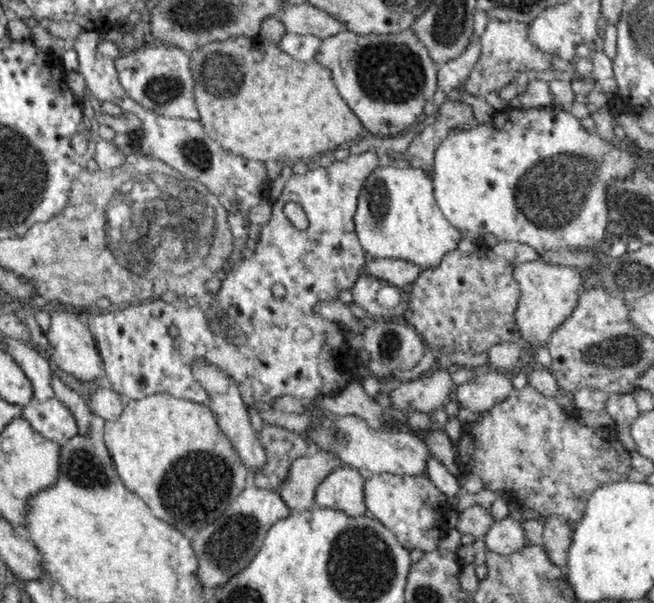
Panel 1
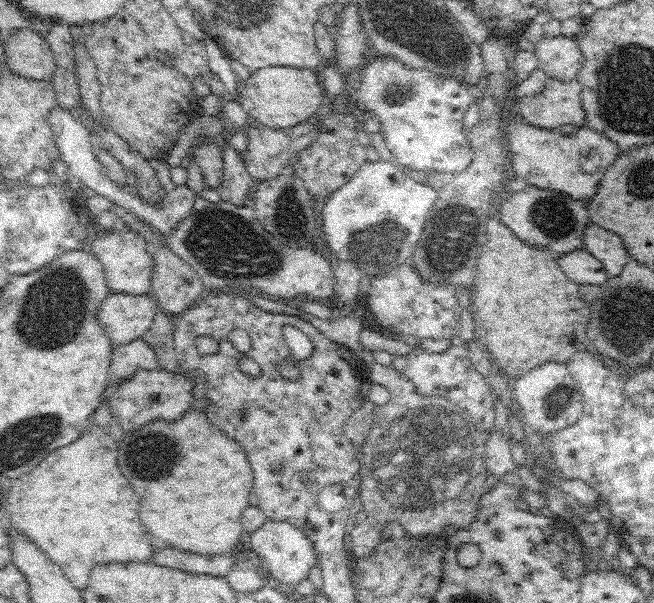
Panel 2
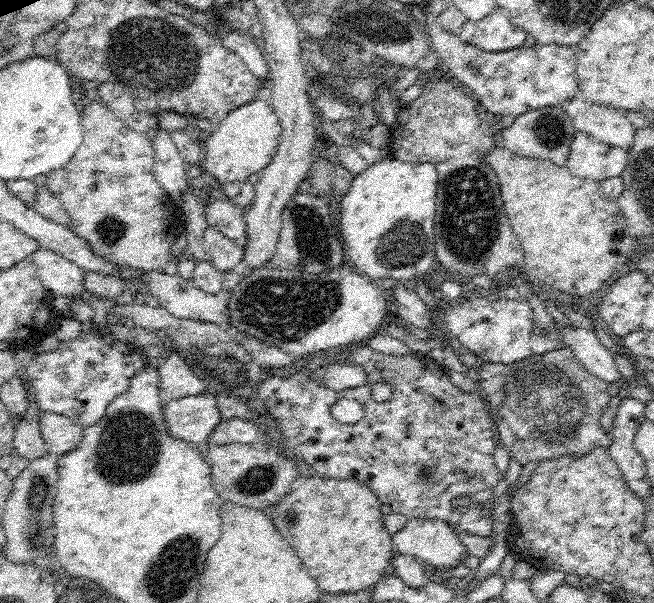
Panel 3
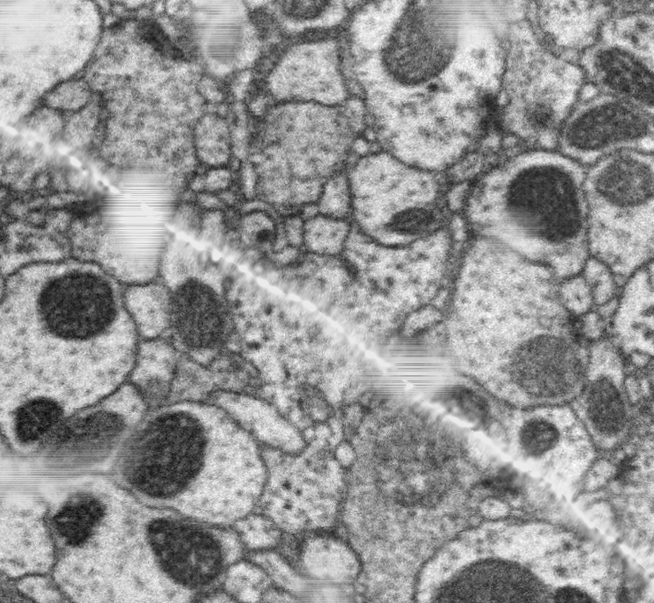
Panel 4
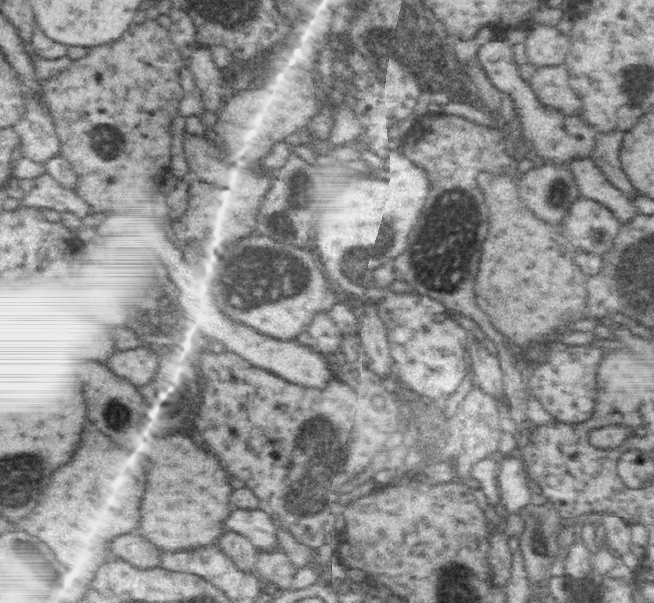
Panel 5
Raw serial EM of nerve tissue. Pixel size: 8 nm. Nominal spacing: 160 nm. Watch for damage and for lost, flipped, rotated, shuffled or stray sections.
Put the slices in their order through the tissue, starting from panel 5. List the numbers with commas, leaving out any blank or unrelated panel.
5, 3, 2, 1, 4

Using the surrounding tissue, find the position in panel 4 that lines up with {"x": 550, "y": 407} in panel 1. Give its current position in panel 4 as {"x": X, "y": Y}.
{"x": 188, "y": 81}

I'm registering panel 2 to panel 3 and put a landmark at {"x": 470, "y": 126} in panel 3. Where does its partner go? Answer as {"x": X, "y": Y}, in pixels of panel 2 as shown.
{"x": 483, "y": 179}

